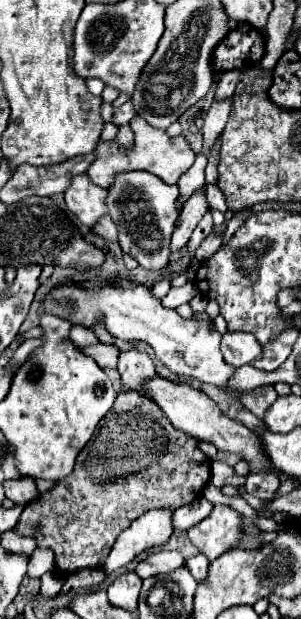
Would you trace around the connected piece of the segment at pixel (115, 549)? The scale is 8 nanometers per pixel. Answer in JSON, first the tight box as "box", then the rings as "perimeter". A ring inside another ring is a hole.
{"box":[104,508,174,574],"perimeter":[[[156,508],[148,510],[142,518],[132,522],[132,526],[124,530],[112,546],[104,562],[104,572],[112,574],[114,570],[124,568],[128,562],[132,562],[138,554],[166,544],[174,532],[172,514],[174,508]]]}

